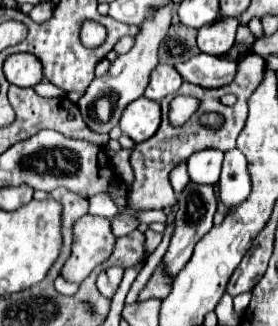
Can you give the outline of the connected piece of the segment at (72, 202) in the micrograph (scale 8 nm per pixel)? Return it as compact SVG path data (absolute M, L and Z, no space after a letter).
M54 189L50 193L50 197L54 197L56 201L62 203L64 213L62 213L62 233L64 239L70 239L70 231L74 227L74 221L78 221L78 217L88 213L88 201L84 197L78 197L76 193L70 193L68 189Z

